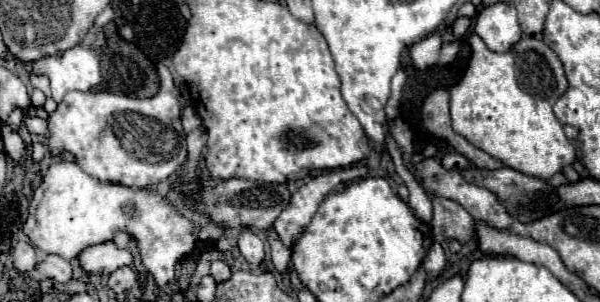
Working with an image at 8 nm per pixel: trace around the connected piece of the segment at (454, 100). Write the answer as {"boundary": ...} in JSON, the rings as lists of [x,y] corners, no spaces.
{"boundary":[[[469,33],[467,41],[469,41],[469,45],[471,45],[471,59],[469,59],[467,71],[465,71],[465,75],[461,77],[461,81],[449,91],[449,93],[451,93],[451,123],[453,123],[453,131],[459,133],[459,135],[463,135],[469,143],[473,143],[475,147],[483,149],[483,151],[489,153],[491,157],[503,161],[507,167],[511,167],[511,169],[515,169],[515,171],[523,171],[525,175],[531,175],[531,177],[551,179],[557,171],[561,171],[563,165],[571,165],[571,163],[575,161],[575,147],[573,147],[573,143],[565,137],[563,125],[557,121],[557,117],[555,117],[555,113],[553,113],[555,101],[557,101],[561,95],[565,95],[565,91],[567,91],[567,77],[565,77],[565,73],[563,73],[563,65],[561,65],[561,61],[559,61],[559,57],[551,51],[551,47],[547,47],[543,41],[539,41],[539,39],[535,39],[535,37],[521,37],[521,41],[515,43],[509,51],[505,51],[505,53],[493,53],[493,51],[489,51],[489,49],[485,47],[485,43],[479,39],[477,33]]]}

